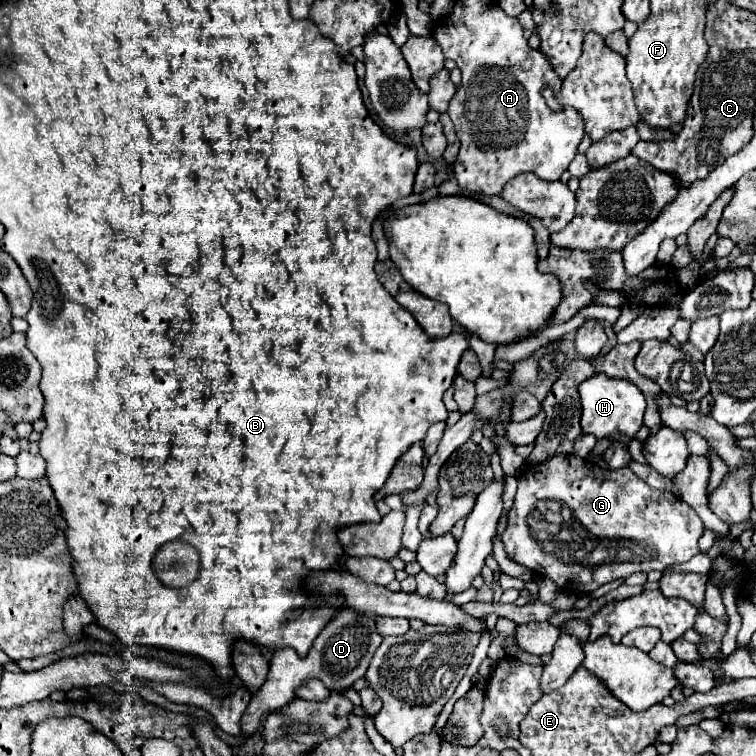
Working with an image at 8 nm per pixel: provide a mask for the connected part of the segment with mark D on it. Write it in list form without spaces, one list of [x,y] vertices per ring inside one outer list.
[[[341,609],[335,619],[321,631],[321,635],[315,639],[311,651],[307,657],[299,657],[293,649],[281,649],[281,651],[275,651],[271,655],[271,669],[269,669],[269,677],[265,681],[265,685],[261,687],[259,693],[255,693],[255,697],[251,699],[249,707],[245,709],[243,717],[241,717],[241,733],[237,737],[233,735],[227,735],[223,733],[221,729],[217,729],[217,735],[227,741],[227,745],[231,747],[241,747],[245,743],[245,737],[247,735],[253,735],[259,725],[261,725],[261,715],[265,711],[271,711],[271,709],[279,709],[283,705],[287,705],[293,695],[295,695],[295,689],[305,681],[305,679],[319,679],[319,681],[327,681],[325,687],[329,691],[343,691],[343,689],[349,689],[359,677],[365,675],[367,667],[369,667],[369,661],[375,653],[375,649],[381,645],[383,637],[377,633],[377,627],[375,627],[375,619],[373,617],[361,617],[359,613],[355,611],[349,611],[349,609]]]

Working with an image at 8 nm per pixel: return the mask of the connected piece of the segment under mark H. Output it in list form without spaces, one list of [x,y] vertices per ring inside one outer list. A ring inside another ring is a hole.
[[[597,373],[579,385],[579,397],[581,397],[583,433],[591,433],[597,439],[603,439],[605,435],[611,435],[611,433],[623,433],[623,435],[631,437],[633,461],[647,464],[641,453],[641,445],[637,445],[637,441],[633,441],[635,433],[643,425],[643,413],[645,413],[645,397],[637,385],[633,385],[625,379],[609,379],[607,375]]]

